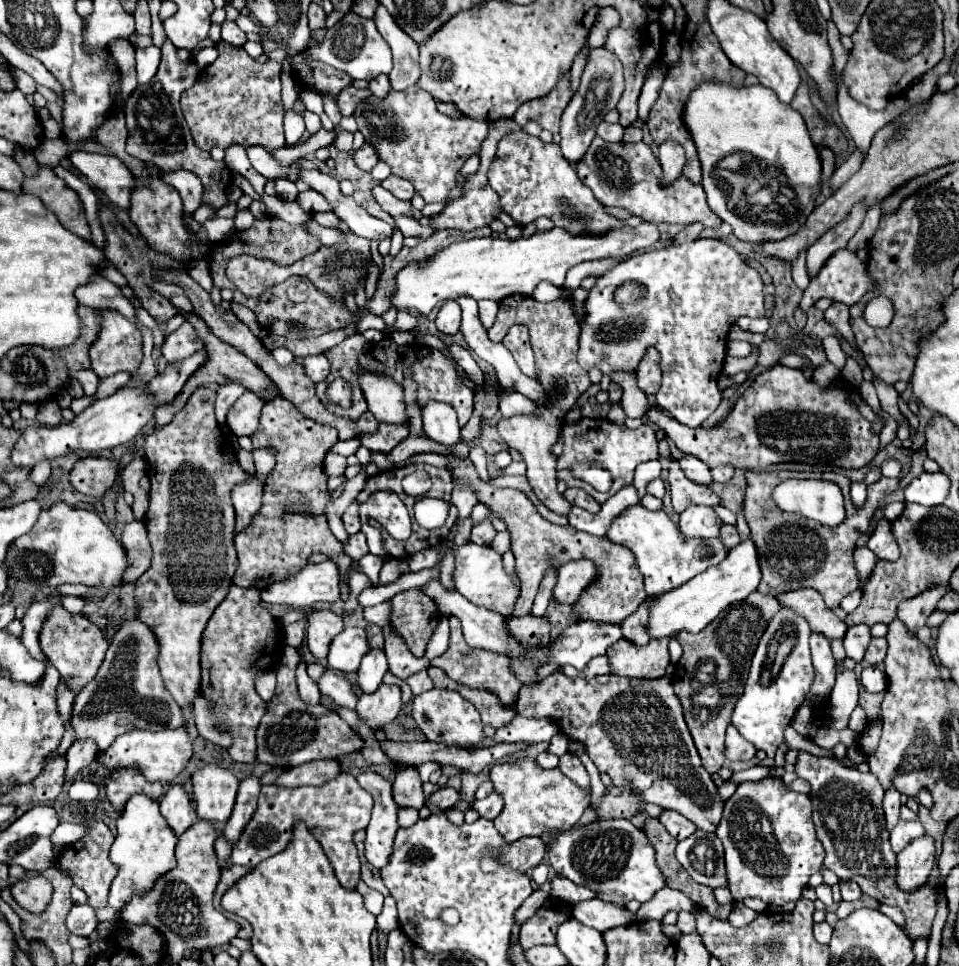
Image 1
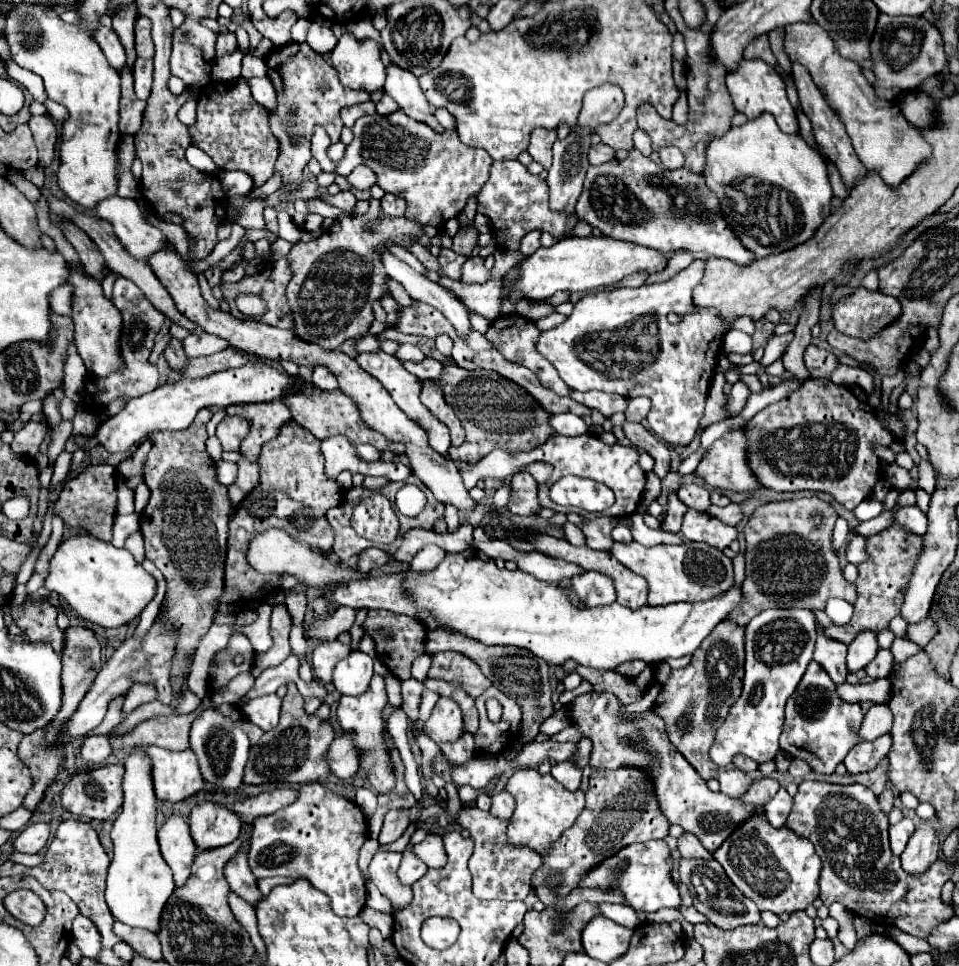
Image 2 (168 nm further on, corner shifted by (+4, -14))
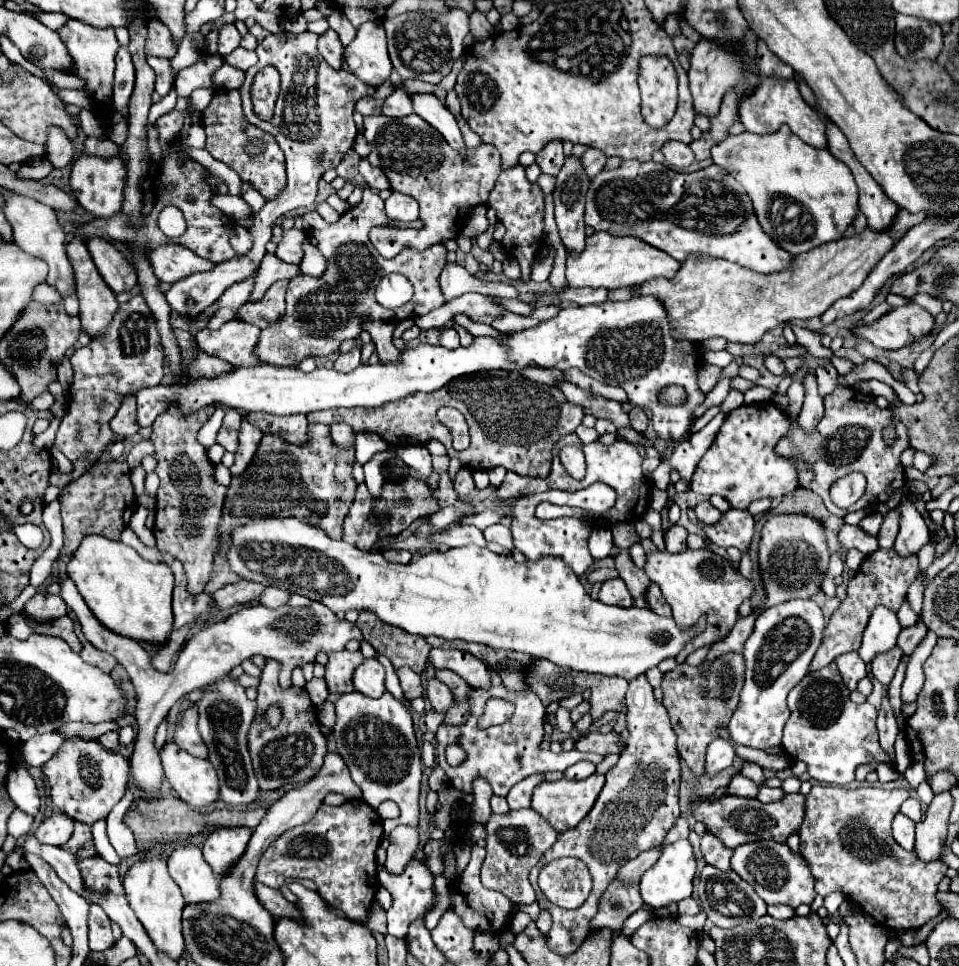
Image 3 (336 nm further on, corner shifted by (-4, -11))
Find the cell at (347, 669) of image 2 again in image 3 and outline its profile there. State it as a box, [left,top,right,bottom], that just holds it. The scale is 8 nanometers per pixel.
[354,658,384,698]

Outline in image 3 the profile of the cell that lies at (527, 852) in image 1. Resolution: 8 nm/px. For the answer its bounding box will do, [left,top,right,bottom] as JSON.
[482,808,556,904]

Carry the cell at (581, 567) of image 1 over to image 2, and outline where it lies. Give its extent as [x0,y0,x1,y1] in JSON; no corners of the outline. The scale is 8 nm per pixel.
[572,571,616,607]

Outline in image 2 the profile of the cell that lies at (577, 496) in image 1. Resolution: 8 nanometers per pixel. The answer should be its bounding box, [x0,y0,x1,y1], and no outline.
[582,515,632,553]

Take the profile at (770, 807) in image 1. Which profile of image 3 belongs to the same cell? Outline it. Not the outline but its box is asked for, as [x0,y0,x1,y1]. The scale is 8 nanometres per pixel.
[732,840,816,906]

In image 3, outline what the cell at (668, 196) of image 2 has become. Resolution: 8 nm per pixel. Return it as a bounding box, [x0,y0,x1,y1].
[584,160,792,274]

